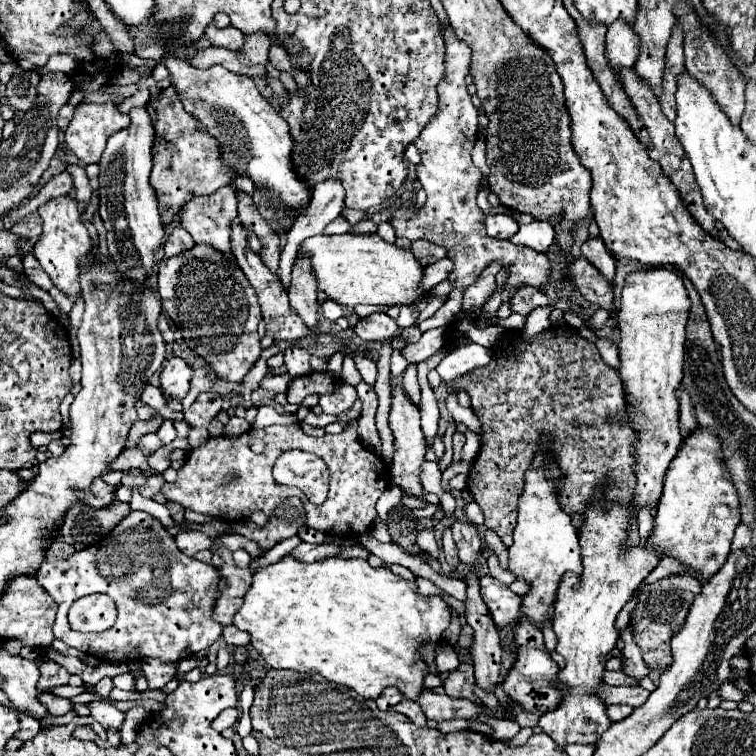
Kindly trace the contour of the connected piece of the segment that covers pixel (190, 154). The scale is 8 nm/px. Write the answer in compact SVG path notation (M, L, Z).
M174 87L160 91L158 97L150 101L150 105L156 111L156 141L152 149L154 169L150 175L150 185L158 195L162 225L168 227L176 219L178 209L182 209L182 205L192 197L212 195L220 187L232 185L234 171L222 163L220 143L210 133L206 133L190 113L184 111L184 105Z

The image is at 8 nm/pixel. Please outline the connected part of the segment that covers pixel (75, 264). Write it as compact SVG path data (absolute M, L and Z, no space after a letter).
M70 195L48 199L38 207L38 213L44 219L44 231L34 245L34 257L40 261L44 271L48 271L58 289L66 291L70 297L80 297L80 259L92 249L92 239L80 223L76 199Z

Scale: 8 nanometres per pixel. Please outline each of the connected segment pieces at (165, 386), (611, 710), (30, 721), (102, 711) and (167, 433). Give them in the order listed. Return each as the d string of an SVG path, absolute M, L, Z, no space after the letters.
M170 357L160 373L160 391L166 399L182 401L190 389L192 369L180 357Z
M610 705L610 707L606 709L606 715L608 715L608 719L610 719L612 723L616 723L616 721L626 719L632 711L634 711L634 709L632 709L632 707L626 707L626 705Z
M20 717L20 731L18 731L18 739L28 741L34 739L34 735L40 731L40 721L34 717Z
M92 701L88 703L90 707L90 715L104 727L104 729L120 729L122 721L124 721L124 713L120 709L116 709L114 705L106 703L106 701Z
M166 419L164 423L162 423L162 427L158 429L158 433L156 433L166 445L170 445L172 443L172 439L176 437L176 429L174 429L174 425L172 425L172 421L170 419Z

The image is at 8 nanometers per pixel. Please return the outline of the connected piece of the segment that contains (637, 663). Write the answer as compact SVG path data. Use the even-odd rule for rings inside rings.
M628 627L628 629L620 635L620 639L624 641L624 649L622 649L622 651L624 651L622 673L626 673L628 677L632 677L632 679L636 679L636 681L644 679L650 671L648 671L648 667L646 667L642 655L640 655L638 645L636 645L634 639L632 639L632 627Z

